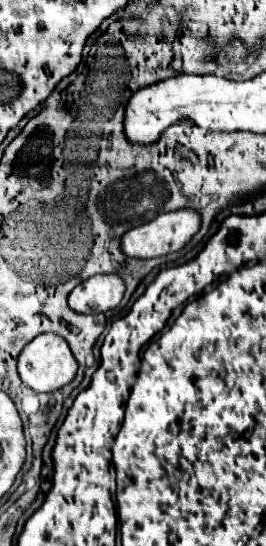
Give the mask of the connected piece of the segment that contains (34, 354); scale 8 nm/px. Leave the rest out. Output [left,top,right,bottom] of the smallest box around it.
[17,333,77,393]

